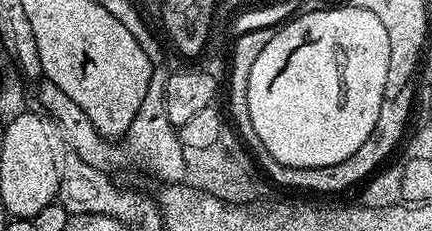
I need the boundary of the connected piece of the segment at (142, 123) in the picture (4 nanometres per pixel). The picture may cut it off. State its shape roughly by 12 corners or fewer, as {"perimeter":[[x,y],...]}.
{"perimeter":[[154,67],[124,136],[129,159],[164,179],[186,178],[185,147],[164,110],[170,72]]}

